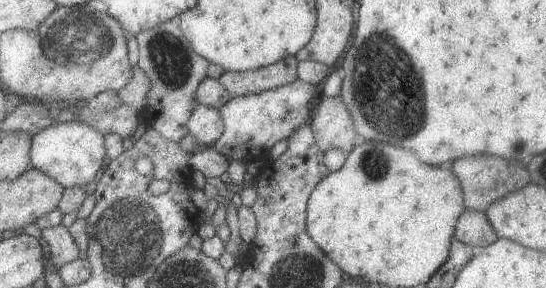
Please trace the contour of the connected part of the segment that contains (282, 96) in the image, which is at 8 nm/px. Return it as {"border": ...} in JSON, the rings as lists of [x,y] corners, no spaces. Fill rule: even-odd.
{"border":[[[297,78],[290,84],[254,94],[235,96],[220,107],[225,131],[213,147],[230,162],[241,160],[253,166],[264,164],[271,148],[277,141],[288,138],[297,128],[311,121],[313,114],[307,103],[319,89]]]}

